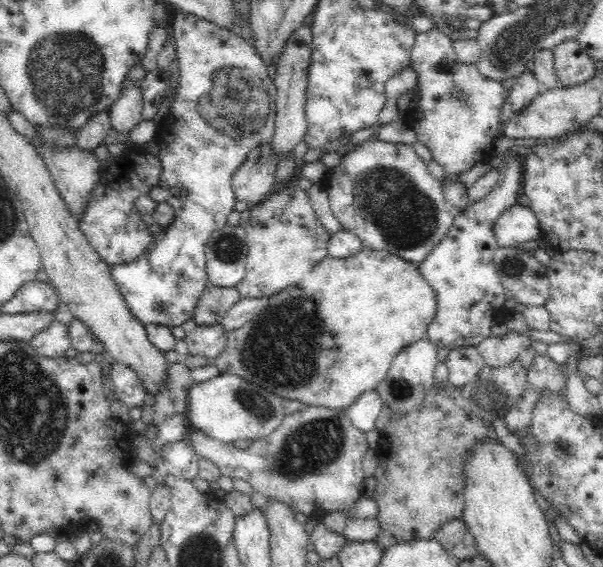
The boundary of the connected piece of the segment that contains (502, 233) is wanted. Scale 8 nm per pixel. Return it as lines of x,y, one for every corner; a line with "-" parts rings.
516,204
499,215
493,233
500,247
519,248
520,244
541,237
542,230
530,207

